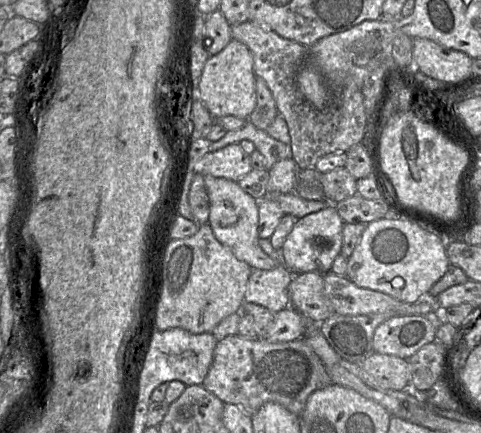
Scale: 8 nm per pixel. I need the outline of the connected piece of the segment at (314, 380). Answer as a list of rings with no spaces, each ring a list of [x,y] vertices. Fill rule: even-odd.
[[[231,335],[218,341],[213,361],[202,386],[224,404],[240,406],[253,416],[267,402],[278,403],[300,416],[307,399],[316,390],[333,384],[326,368],[305,338],[281,343]]]

